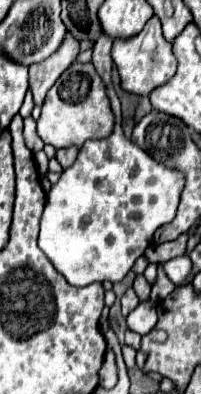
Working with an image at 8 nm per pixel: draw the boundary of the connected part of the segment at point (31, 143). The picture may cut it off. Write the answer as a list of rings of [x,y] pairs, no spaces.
[[[28,116],[23,119],[23,123],[24,123],[23,137],[26,146],[33,153],[43,150],[44,143],[42,142],[41,138],[38,136],[36,130],[36,121],[32,118],[32,116]]]

